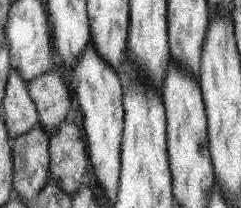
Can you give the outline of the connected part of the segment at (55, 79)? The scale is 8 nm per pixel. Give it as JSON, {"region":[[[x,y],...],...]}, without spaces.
{"region":[[[47,70],[27,83],[31,101],[38,113],[38,122],[49,136],[64,120],[70,109],[72,87],[57,70]]]}

